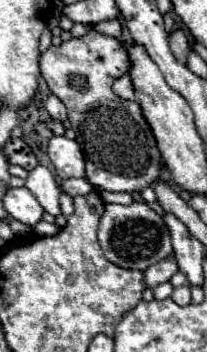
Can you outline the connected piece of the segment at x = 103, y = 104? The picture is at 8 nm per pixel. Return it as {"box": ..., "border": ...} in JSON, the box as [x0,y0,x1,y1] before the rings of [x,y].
{"box":[40,30,162,192],"border":[[[88,30],[82,38],[70,38],[68,42],[62,42],[60,46],[50,46],[40,56],[40,72],[52,90],[64,106],[68,108],[68,120],[72,128],[76,130],[76,142],[80,144],[82,154],[90,154],[86,158],[86,180],[98,188],[98,190],[110,190],[110,192],[140,192],[142,188],[148,188],[160,178],[160,166],[162,156],[156,148],[156,140],[150,132],[150,126],[142,118],[142,110],[138,102],[128,102],[118,98],[112,92],[112,82],[128,72],[128,54],[120,40],[108,38],[96,30]]]}

